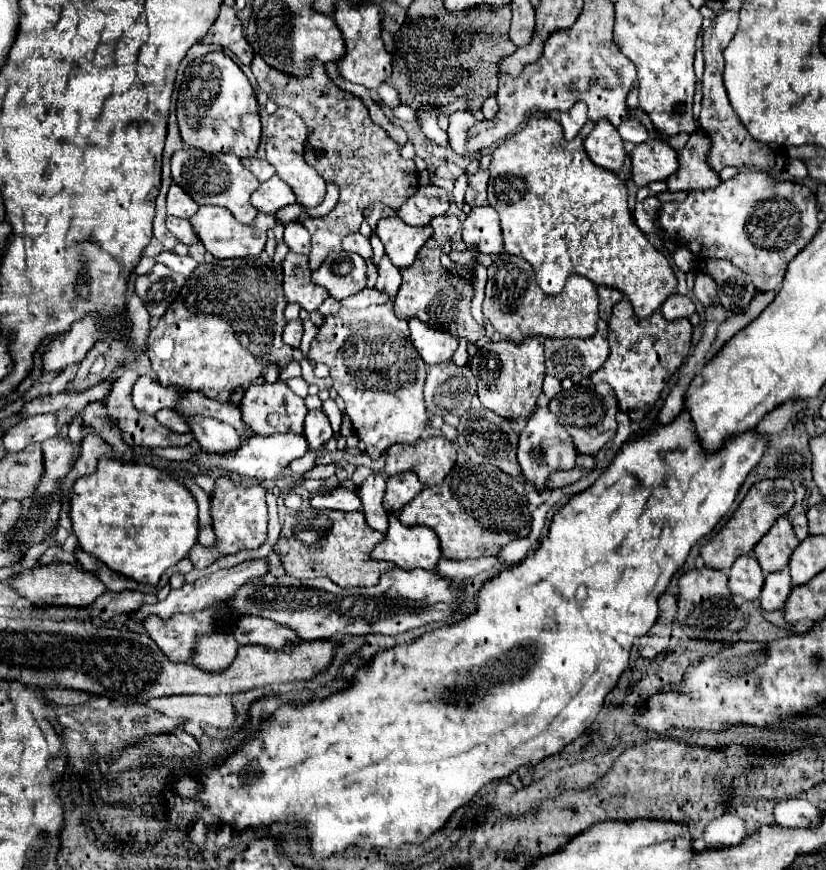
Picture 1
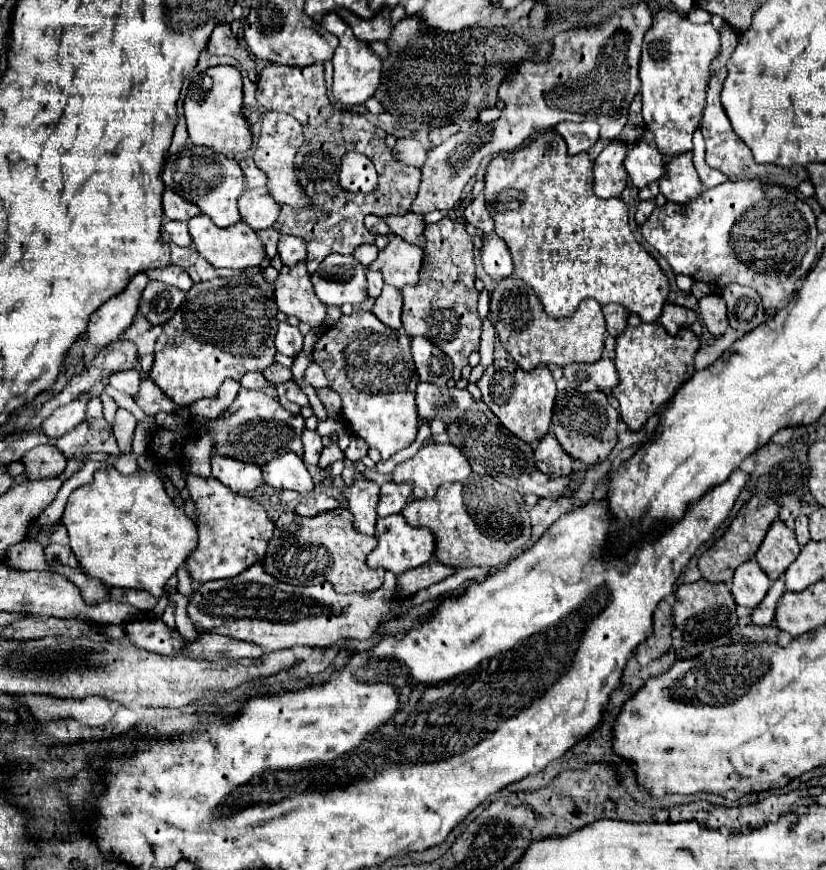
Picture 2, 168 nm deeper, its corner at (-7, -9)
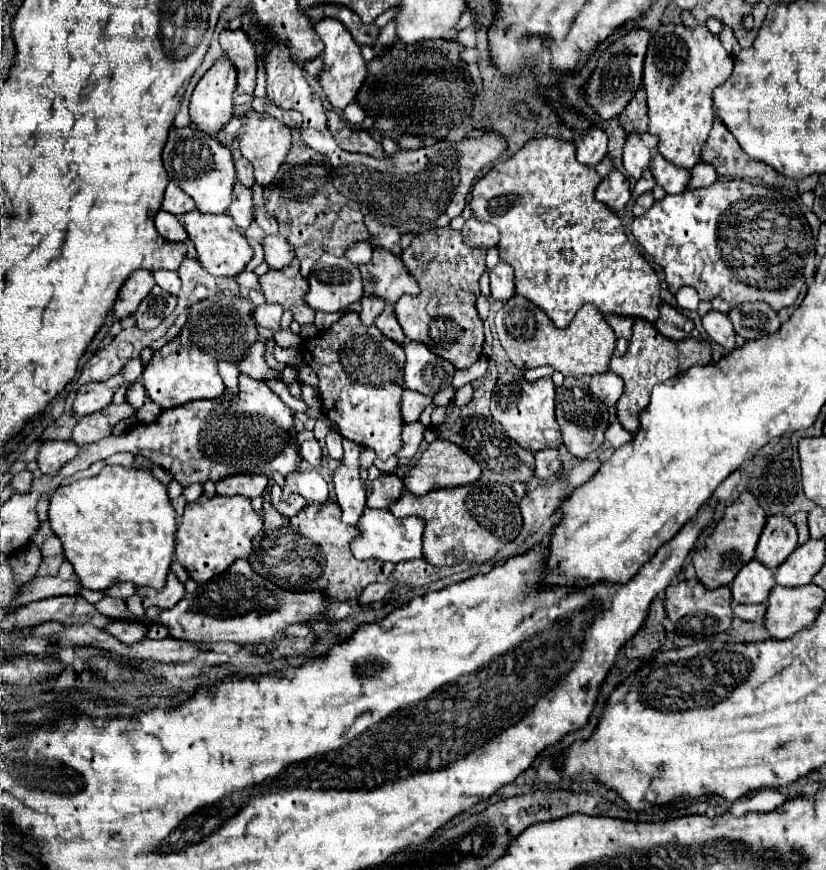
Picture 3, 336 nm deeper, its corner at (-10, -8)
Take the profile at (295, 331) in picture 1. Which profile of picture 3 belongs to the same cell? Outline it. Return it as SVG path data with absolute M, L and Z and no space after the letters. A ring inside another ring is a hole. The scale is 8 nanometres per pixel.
M262 305L254 309L254 319L258 321L258 325L272 331L280 331L280 317L282 317L282 307L278 305Z

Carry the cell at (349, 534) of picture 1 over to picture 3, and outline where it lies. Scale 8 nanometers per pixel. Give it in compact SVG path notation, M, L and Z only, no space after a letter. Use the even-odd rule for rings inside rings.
M264 495L264 529L262 535L258 537L258 545L254 549L254 553L250 555L250 565L254 567L254 571L266 579L270 579L272 583L288 589L288 591L324 591L326 597L334 599L334 601L356 601L362 591L374 583L382 571L382 561L358 561L354 559L352 551L350 551L350 541L354 537L358 537L358 529L352 525L342 523L340 519L342 509L338 507L338 503L334 501L326 501L326 503L312 503L308 507L304 507L298 515L294 517L286 517L282 513L278 513L272 503L270 503L270 495Z

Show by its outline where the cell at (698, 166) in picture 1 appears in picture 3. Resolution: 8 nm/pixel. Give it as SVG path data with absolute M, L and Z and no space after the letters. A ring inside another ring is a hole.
M654 155L650 161L650 171L656 183L666 193L682 193L686 191L686 183L690 181L690 171L682 171L682 167L674 167L674 163L666 163L662 155Z

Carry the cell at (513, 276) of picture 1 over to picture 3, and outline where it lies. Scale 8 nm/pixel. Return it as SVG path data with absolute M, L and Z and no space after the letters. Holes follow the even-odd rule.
M512 295L496 313L496 335L508 353L510 361L526 371L540 365L550 365L566 377L590 377L604 373L616 347L616 335L610 331L604 315L594 305L582 305L566 329L558 329L548 315L544 315L526 297Z

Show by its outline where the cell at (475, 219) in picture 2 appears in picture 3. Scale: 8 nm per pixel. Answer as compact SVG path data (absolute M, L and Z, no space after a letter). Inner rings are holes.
M470 215L464 223L464 239L468 245L472 247L492 247L498 243L498 227L494 227L492 223L482 223L480 219L474 219L474 215Z

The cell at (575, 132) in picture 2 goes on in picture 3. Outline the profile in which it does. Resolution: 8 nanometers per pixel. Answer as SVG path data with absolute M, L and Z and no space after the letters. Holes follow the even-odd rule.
M594 127L588 133L574 137L572 143L576 145L576 159L594 167L606 155L606 141L608 137L600 127Z

